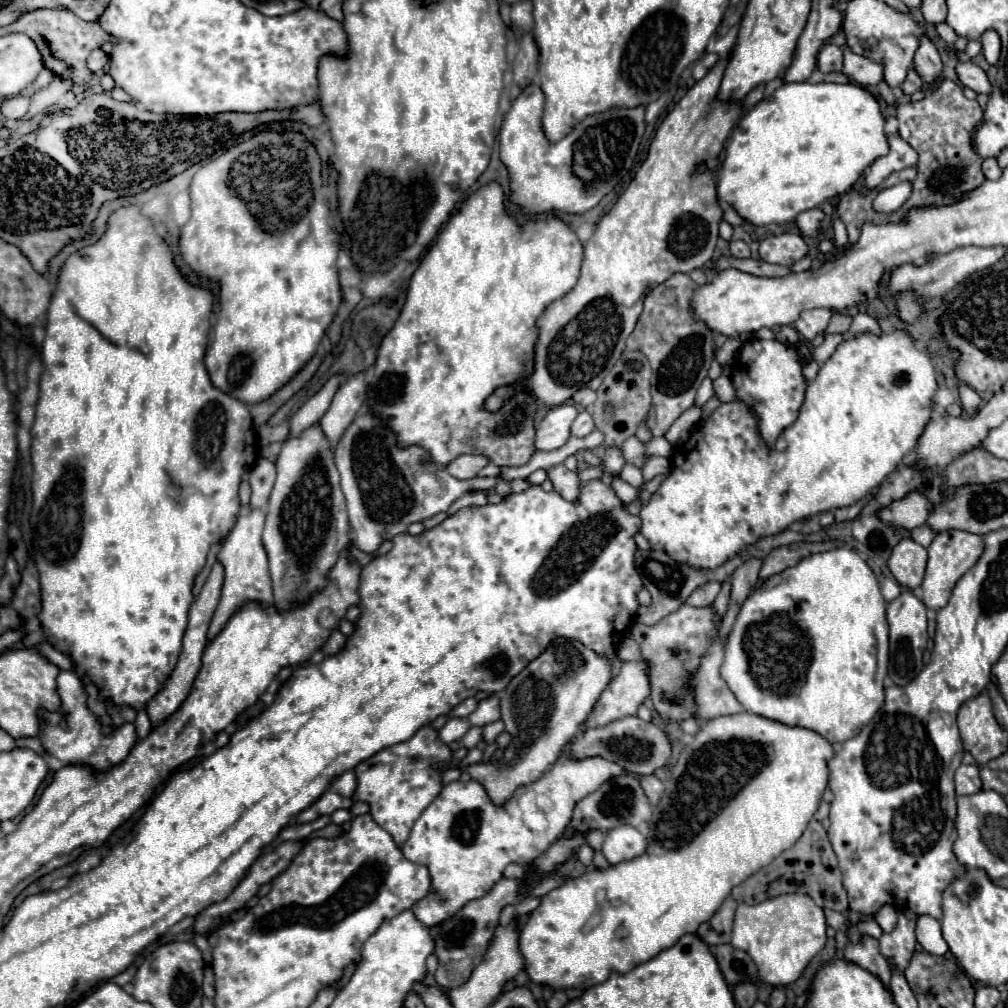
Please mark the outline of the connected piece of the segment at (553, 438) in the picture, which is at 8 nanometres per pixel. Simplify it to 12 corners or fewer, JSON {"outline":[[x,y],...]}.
{"outline":[[560,404],[536,428],[536,448],[556,450],[570,438],[578,408]]}

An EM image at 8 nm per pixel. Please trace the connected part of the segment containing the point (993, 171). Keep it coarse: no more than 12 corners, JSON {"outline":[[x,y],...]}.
{"outline":[[996,158],[982,162],[982,172],[988,180],[1002,174]]}

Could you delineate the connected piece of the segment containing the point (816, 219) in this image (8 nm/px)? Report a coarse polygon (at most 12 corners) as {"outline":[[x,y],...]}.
{"outline":[[812,208],[798,214],[802,236],[816,238],[824,212]]}

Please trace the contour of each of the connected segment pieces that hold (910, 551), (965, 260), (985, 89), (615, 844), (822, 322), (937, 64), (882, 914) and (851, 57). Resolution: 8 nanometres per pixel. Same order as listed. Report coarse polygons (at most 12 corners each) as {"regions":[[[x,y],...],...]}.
{"regions":[[[902,538],[888,568],[904,588],[918,588],[926,548]],[[966,246],[892,272],[888,290],[944,296],[1006,248]],[[974,62],[956,66],[962,86],[990,94],[986,72]],[[632,826],[606,834],[602,854],[616,866],[646,850],[646,838]],[[828,308],[804,310],[794,328],[812,342],[832,318]],[[920,38],[914,66],[928,86],[942,76],[940,52]],[[882,906],[874,920],[884,932],[896,928],[898,912],[894,906]],[[844,44],[842,72],[860,86],[884,80],[884,66]]]}

